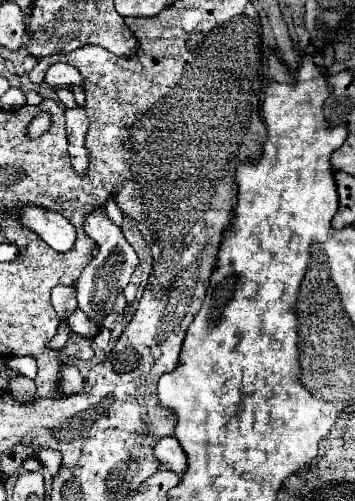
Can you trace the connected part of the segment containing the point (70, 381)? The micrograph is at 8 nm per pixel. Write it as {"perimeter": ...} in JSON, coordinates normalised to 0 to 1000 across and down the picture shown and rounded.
{"perimeter":[[[186,721],[186,729],[175,729],[175,760],[163,760],[163,784],[175,784],[175,792],[197,792],[225,784],[231,772],[237,756],[214,721]]]}

